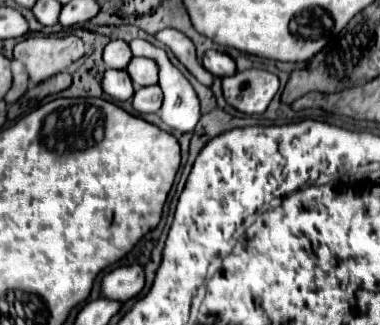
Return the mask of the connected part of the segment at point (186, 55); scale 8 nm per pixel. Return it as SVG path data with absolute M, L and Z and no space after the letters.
M165 28L163 32L157 32L155 38L167 46L175 56L177 60L205 86L211 86L213 82L213 76L197 62L197 56L195 56L195 46L193 42L183 34L183 32L177 32L175 28Z

